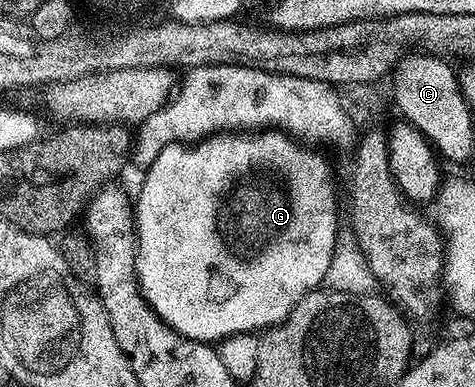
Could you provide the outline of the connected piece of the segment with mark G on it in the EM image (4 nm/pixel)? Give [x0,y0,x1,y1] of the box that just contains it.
[138,131,338,343]

